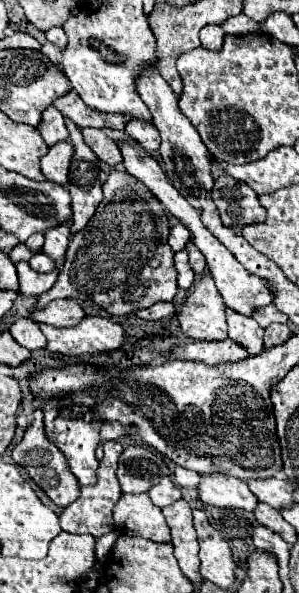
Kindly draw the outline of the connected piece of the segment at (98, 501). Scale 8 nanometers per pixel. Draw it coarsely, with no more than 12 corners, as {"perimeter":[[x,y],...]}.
{"perimeter":[[102,444],[98,482],[80,488],[60,514],[70,534],[100,538],[114,530],[120,500],[116,462],[120,444]]}

